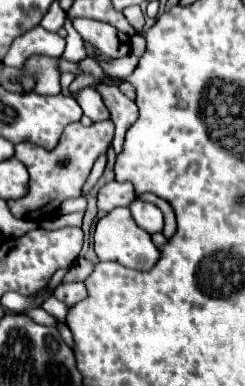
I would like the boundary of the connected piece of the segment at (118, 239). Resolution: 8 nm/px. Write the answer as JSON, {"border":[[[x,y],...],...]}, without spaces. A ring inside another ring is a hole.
{"border":[[[116,207],[96,223],[94,251],[98,255],[98,261],[116,261],[136,271],[150,271],[154,263],[160,259],[160,249],[154,245],[150,233],[146,233],[142,227],[136,225],[128,207]]]}

